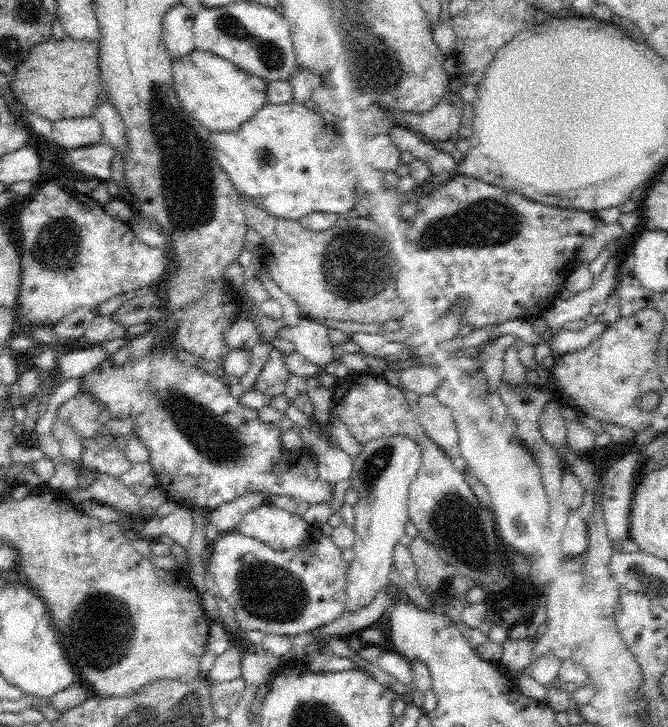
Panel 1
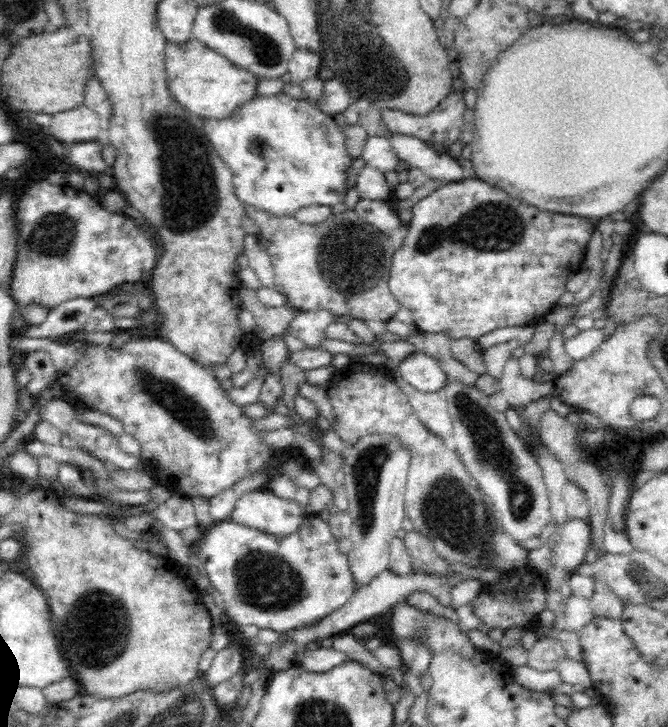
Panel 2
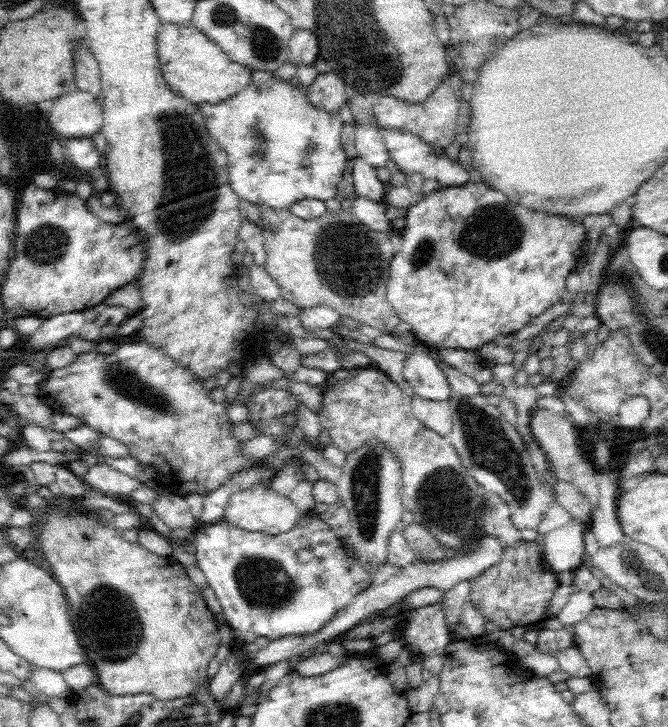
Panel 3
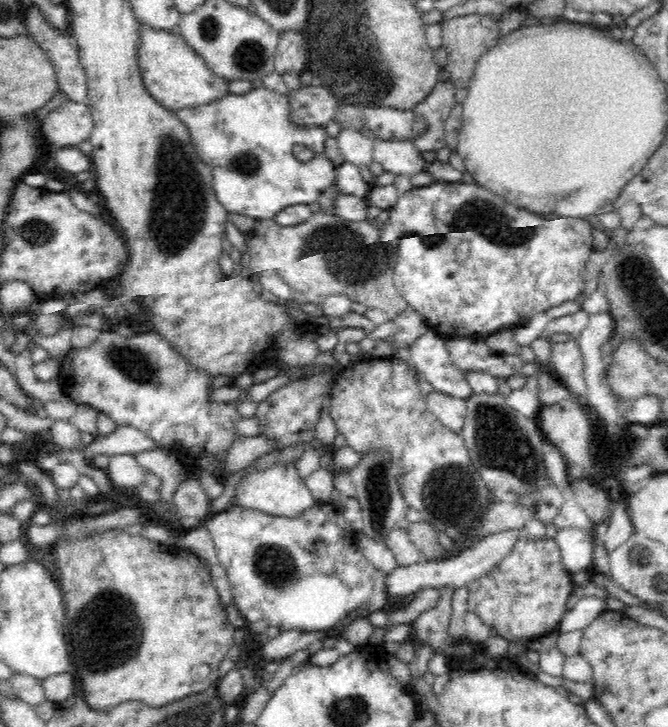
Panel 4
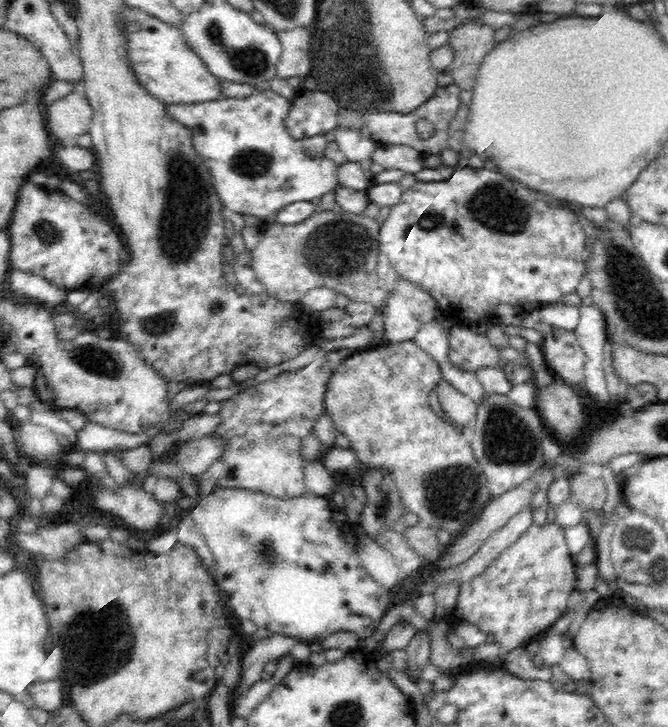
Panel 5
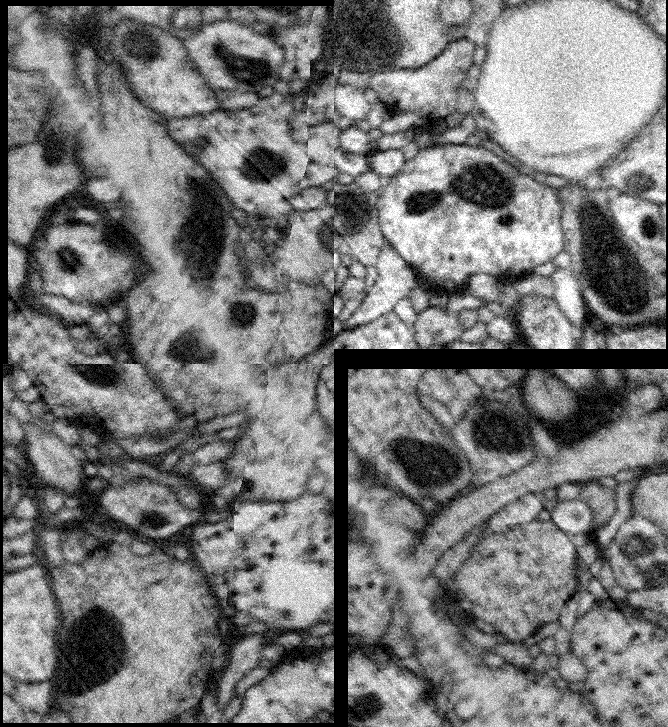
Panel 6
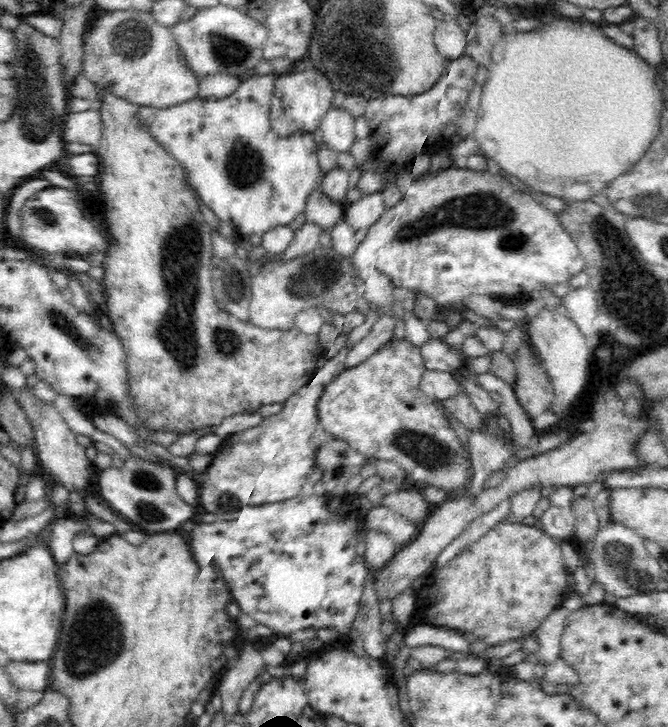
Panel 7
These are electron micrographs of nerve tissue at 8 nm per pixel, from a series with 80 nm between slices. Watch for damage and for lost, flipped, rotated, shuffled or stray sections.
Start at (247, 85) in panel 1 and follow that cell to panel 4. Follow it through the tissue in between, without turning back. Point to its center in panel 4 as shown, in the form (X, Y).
(175, 75)

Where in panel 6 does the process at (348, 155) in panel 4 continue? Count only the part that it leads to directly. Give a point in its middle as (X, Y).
(350, 101)

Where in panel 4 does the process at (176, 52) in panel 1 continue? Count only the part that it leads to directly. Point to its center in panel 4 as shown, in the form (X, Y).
(154, 5)

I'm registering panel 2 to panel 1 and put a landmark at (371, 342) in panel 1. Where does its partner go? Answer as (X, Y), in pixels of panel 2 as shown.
(369, 336)

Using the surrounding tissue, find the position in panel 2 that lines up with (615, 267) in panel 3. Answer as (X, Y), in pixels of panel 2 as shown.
(619, 269)

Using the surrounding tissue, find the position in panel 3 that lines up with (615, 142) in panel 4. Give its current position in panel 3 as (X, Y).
(628, 141)

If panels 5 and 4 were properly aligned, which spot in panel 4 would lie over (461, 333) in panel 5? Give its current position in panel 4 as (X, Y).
(457, 344)

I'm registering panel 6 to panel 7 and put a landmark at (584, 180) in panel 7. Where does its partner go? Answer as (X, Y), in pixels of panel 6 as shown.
(576, 153)

